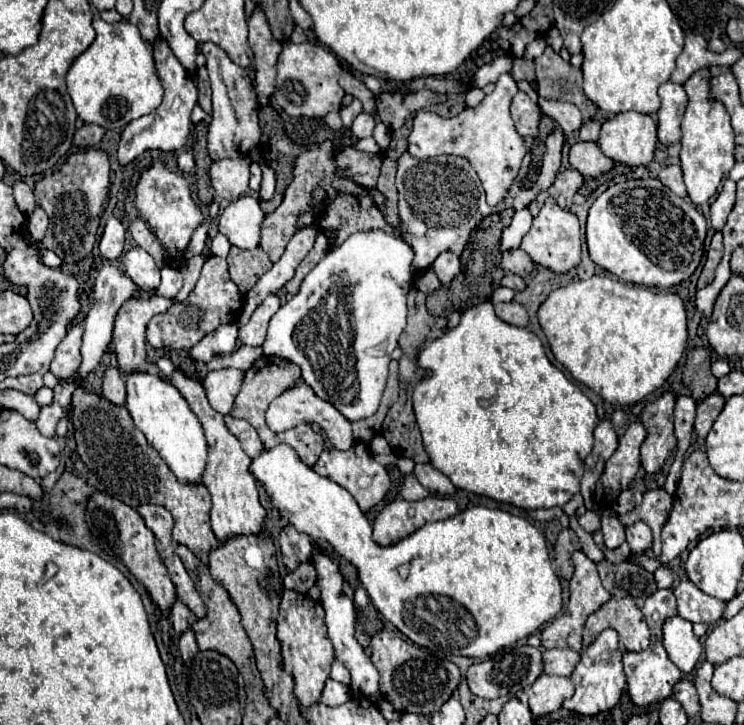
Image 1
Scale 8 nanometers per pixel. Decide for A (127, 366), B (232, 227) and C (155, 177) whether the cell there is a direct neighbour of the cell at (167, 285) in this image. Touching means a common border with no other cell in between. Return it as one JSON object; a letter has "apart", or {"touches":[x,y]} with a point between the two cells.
{"A":{"touches":[164,296]},"B":"apart","C":{"touches":[173,267]}}

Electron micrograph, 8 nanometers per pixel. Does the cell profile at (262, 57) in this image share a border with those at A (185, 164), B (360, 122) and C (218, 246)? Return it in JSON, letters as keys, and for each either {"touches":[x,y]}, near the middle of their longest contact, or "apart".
{"A":"apart","B":"apart","C":"apart"}

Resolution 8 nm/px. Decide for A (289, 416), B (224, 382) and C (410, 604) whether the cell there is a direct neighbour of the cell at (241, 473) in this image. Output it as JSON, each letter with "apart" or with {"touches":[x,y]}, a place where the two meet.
{"A":"apart","B":{"touches":[208,401]},"C":{"touches":[250,472]}}

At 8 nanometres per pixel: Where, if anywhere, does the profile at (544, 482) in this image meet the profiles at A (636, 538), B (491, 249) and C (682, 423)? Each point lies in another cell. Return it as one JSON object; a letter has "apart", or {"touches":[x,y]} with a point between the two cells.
{"A":"apart","B":{"touches":[475,305]},"C":"apart"}

